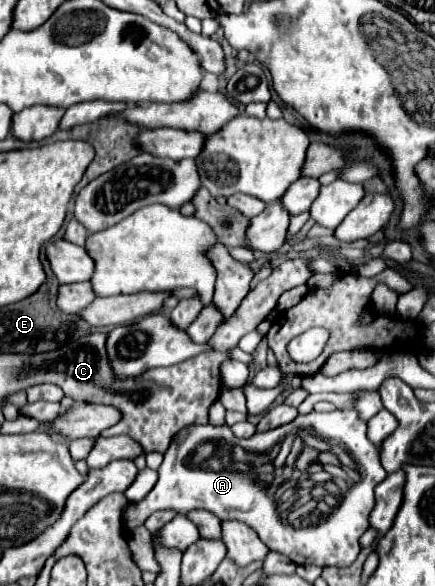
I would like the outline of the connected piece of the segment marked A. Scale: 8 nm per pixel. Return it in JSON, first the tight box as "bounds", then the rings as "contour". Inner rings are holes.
{"bounds":[123,410,387,568],"contour":[[[335,410],[335,412],[311,412],[311,414],[305,414],[305,416],[297,416],[293,422],[289,424],[283,424],[281,428],[275,428],[275,430],[269,430],[269,432],[257,432],[255,436],[251,438],[235,438],[231,428],[227,424],[223,426],[213,426],[213,424],[205,424],[205,426],[187,426],[183,428],[169,444],[167,452],[163,454],[163,464],[159,466],[159,480],[157,484],[153,486],[153,490],[139,502],[131,502],[123,508],[123,524],[127,530],[133,530],[137,526],[141,526],[153,512],[157,510],[165,510],[165,508],[171,508],[175,510],[177,514],[187,514],[189,510],[195,510],[195,508],[205,508],[213,514],[217,514],[221,520],[225,518],[241,518],[241,522],[247,522],[255,532],[257,536],[261,538],[261,542],[271,548],[271,550],[277,550],[281,554],[285,554],[287,558],[291,558],[291,562],[295,564],[315,564],[315,566],[335,566],[335,568],[345,568],[345,566],[351,566],[359,552],[361,552],[361,544],[359,544],[359,538],[361,534],[369,528],[369,514],[375,506],[375,492],[373,488],[385,480],[387,472],[383,470],[381,466],[381,460],[379,460],[379,446],[375,446],[369,438],[367,438],[367,422],[359,418],[359,412],[357,410]],[[307,426],[313,426],[317,434],[321,434],[323,438],[333,438],[341,444],[345,444],[347,452],[351,454],[351,458],[355,460],[357,464],[357,472],[361,474],[361,482],[353,484],[341,498],[339,506],[331,512],[329,518],[325,518],[321,524],[317,526],[307,526],[307,528],[293,528],[289,524],[285,524],[277,512],[277,506],[275,506],[275,500],[269,496],[269,486],[265,486],[265,482],[261,482],[261,476],[259,476],[259,462],[257,462],[257,456],[263,456],[265,452],[271,452],[277,444],[283,442],[283,438],[297,430],[297,428],[307,428]]]}

